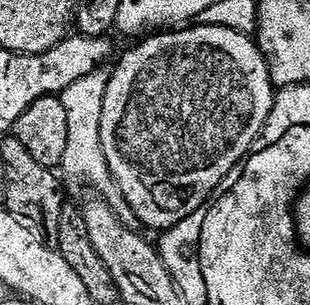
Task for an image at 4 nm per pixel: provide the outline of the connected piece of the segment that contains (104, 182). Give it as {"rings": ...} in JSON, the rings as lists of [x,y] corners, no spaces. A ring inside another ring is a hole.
{"rings":[[[102,67],[94,74],[86,74],[86,78],[78,78],[74,86],[70,86],[62,93],[68,123],[68,141],[62,172],[65,172],[72,180],[85,180],[86,183],[92,184],[93,190],[96,191],[93,193],[99,199],[106,201],[110,210],[114,210],[118,222],[122,222],[122,226],[130,230],[140,232],[142,225],[138,214],[130,210],[130,202],[126,202],[118,182],[110,174],[110,166],[102,150],[102,102],[106,98],[106,90],[111,77],[111,71],[107,67]]]}

